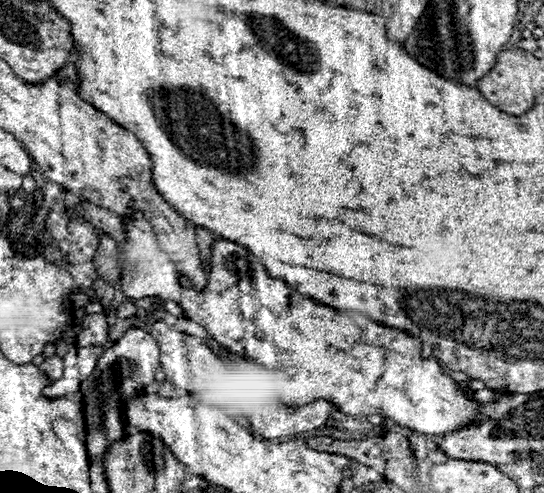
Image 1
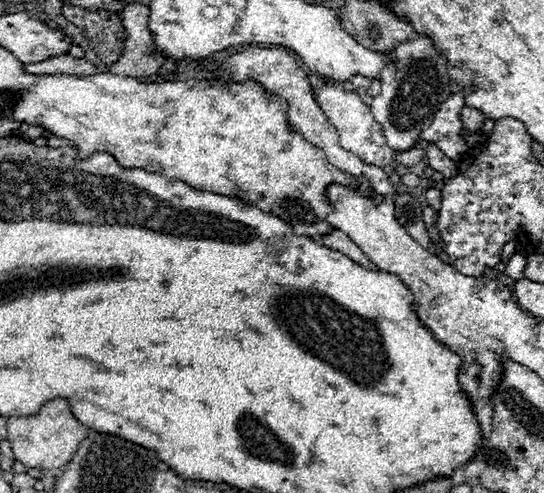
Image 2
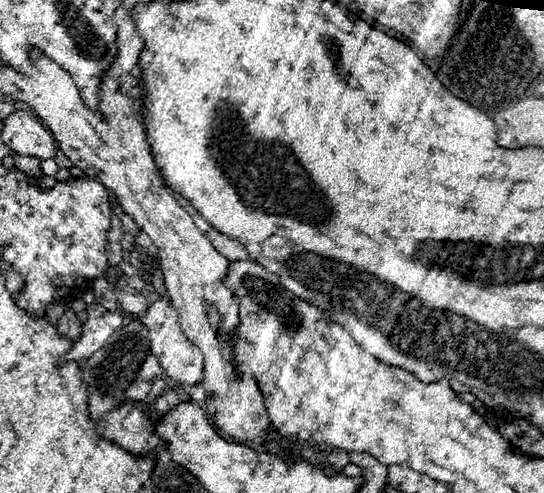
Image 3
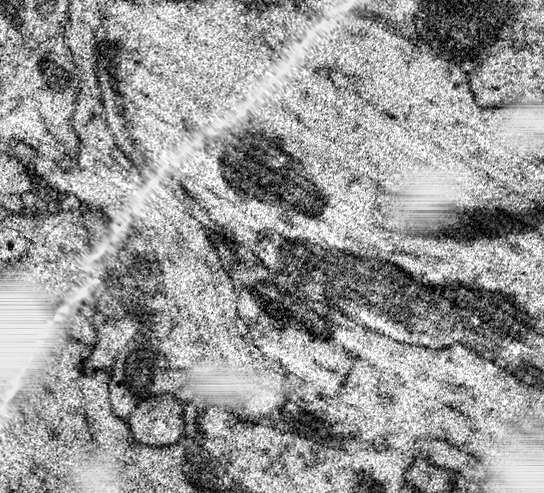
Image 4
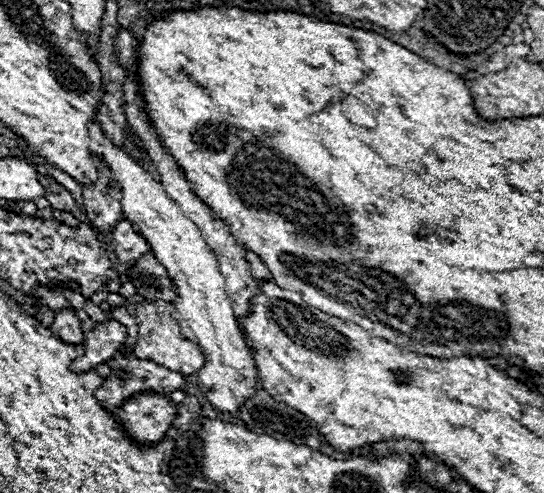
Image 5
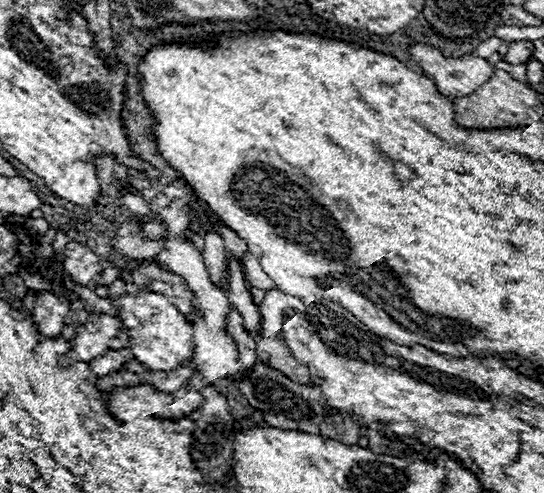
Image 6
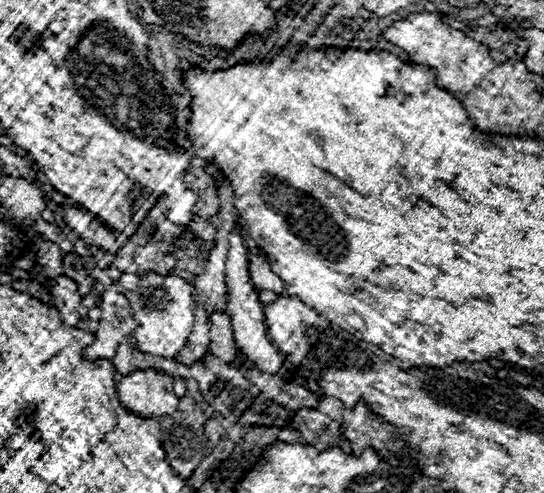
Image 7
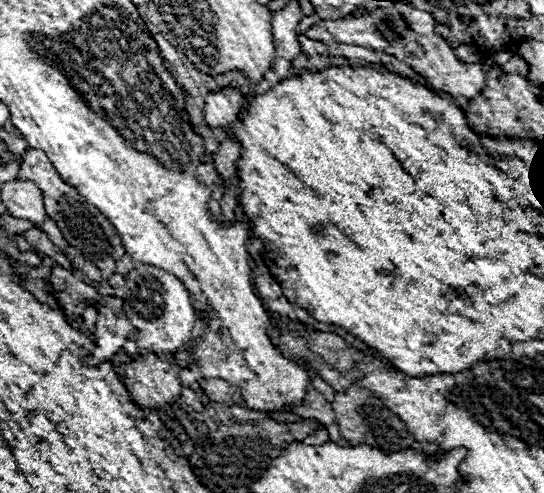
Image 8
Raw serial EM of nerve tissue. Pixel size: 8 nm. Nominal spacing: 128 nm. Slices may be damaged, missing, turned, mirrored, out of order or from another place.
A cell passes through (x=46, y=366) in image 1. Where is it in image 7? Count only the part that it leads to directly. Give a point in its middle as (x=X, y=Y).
(x=65, y=291)

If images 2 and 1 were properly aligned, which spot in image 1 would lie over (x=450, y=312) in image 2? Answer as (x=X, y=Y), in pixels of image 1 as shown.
(x=106, y=157)

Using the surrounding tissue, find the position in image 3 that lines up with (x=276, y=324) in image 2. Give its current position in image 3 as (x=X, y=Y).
(x=298, y=171)

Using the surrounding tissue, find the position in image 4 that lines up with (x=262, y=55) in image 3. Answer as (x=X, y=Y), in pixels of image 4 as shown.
(x=212, y=68)

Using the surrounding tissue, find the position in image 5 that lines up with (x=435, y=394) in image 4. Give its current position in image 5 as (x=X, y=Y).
(x=440, y=403)

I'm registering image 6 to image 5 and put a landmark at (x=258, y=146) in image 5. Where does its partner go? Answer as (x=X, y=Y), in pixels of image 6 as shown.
(x=246, y=152)

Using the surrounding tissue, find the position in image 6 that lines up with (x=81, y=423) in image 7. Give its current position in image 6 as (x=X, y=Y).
(x=68, y=431)

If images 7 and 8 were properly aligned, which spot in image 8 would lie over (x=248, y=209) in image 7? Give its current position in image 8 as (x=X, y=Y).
(x=248, y=211)

